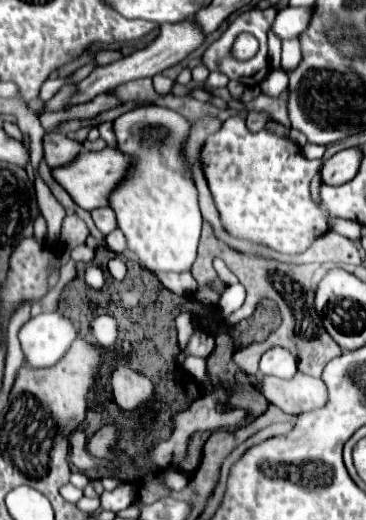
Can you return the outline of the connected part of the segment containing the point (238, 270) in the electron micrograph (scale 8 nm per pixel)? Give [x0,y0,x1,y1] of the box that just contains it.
[198,221,342,379]

